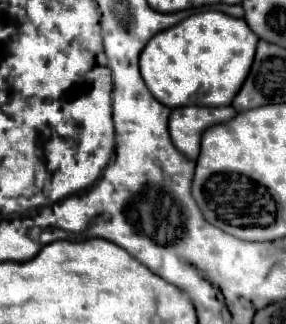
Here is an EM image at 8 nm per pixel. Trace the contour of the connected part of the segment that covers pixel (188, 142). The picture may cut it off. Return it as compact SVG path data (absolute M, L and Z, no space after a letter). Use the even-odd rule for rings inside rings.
M182 106L174 108L170 114L170 136L174 146L190 160L196 160L200 154L200 136L206 128L228 122L236 116L232 106L222 108L204 108L204 106Z

